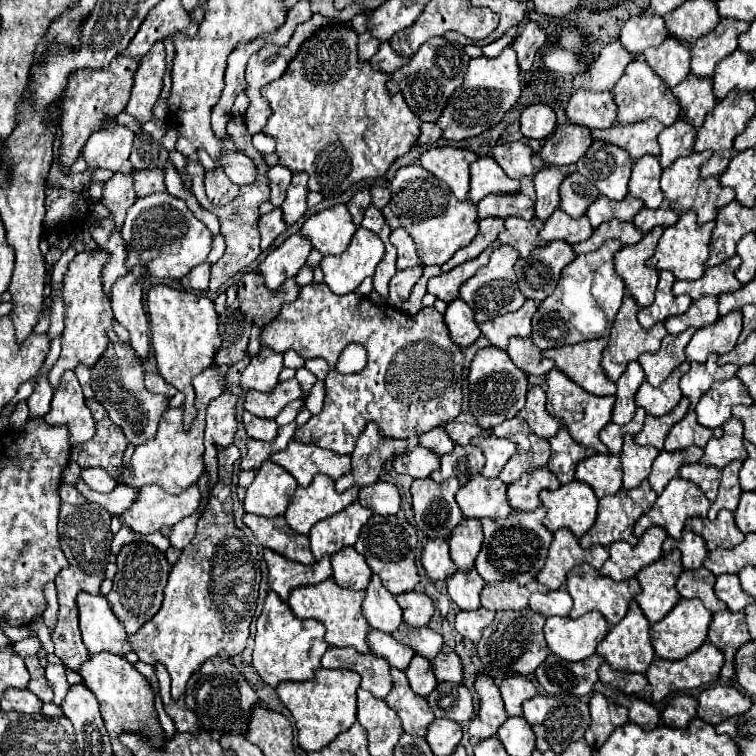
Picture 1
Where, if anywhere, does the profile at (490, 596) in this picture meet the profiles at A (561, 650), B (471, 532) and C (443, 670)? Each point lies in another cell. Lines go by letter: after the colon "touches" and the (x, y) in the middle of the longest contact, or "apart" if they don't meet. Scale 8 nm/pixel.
A: apart
B: apart
C: apart

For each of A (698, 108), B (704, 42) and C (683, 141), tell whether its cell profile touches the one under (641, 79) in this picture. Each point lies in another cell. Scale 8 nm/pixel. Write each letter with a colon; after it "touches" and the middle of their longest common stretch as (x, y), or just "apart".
A: touches (677, 102)
B: apart
C: touches (673, 123)

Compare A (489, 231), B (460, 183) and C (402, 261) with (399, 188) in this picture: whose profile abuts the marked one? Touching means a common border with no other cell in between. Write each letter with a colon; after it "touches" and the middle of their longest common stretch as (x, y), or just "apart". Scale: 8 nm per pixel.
A: touches (464, 246)
B: touches (441, 180)
C: touches (415, 243)

